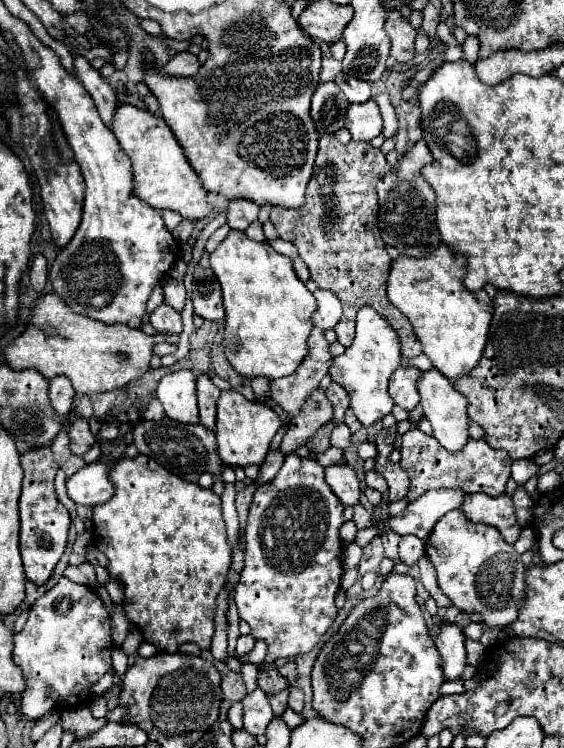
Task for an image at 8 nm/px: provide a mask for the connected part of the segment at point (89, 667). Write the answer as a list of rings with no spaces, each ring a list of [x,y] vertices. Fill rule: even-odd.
[[[61,577],[51,591],[47,591],[35,601],[35,605],[29,609],[29,617],[23,631],[15,635],[13,661],[21,667],[27,685],[23,693],[21,711],[35,721],[53,709],[71,709],[89,703],[89,687],[111,671],[111,649],[111,621],[103,601],[97,597],[93,587],[79,585],[69,581],[67,577]]]

